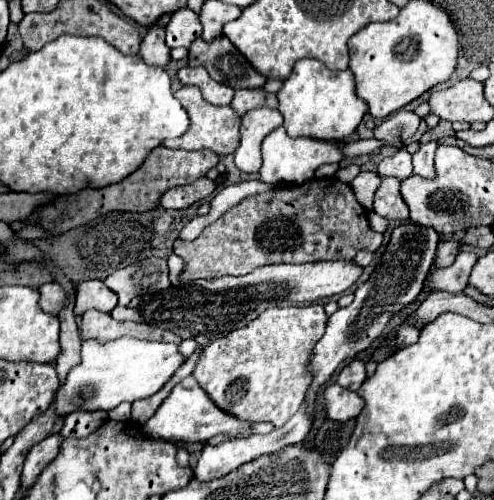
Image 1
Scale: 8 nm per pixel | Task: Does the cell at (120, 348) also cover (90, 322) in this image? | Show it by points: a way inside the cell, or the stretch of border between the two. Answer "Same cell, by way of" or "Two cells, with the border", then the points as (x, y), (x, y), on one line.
Two cells, with the border (85, 340), (94, 339), (105, 344), (119, 337), (129, 336), (140, 340), (171, 342), (179, 346)

